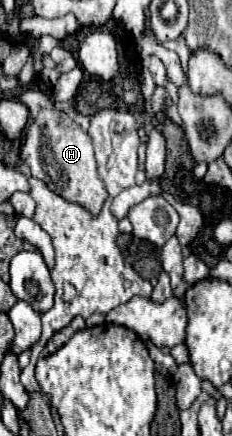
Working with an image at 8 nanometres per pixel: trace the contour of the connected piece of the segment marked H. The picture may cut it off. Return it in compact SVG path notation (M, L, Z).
M42 108L26 132L26 140L20 158L28 164L30 174L48 184L50 190L58 192L66 200L84 204L92 214L100 212L108 196L104 184L96 172L92 138L64 112Z

